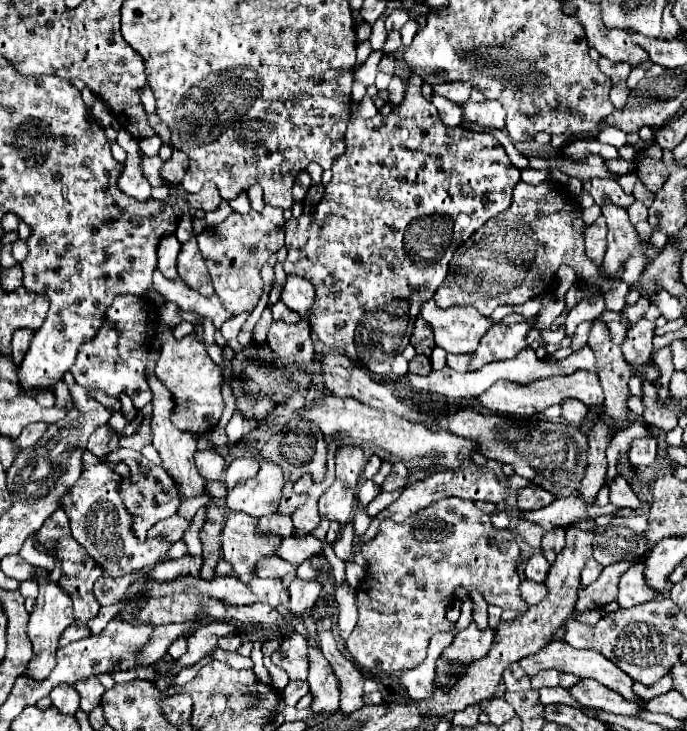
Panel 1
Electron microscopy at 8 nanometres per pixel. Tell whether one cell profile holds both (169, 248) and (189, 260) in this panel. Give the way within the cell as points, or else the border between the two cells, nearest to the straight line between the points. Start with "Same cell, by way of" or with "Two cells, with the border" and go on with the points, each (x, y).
Two cells, with the border (178, 278), (177, 262), (179, 259), (178, 255), (181, 254), (182, 244)

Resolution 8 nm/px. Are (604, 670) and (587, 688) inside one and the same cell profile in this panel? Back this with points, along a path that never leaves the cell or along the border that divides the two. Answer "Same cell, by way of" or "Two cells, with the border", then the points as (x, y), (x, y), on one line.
Two cells, with the border (579, 679), (595, 679), (598, 683), (603, 683), (608, 689), (615, 691), (618, 695), (622, 695), (624, 699), (639, 703), (644, 707)

